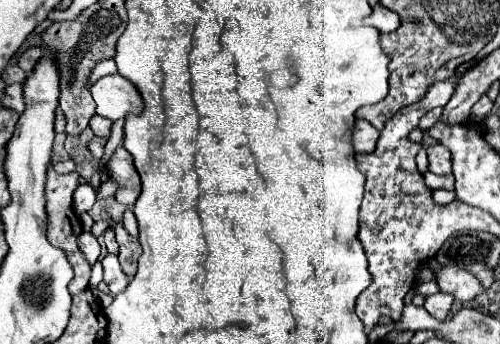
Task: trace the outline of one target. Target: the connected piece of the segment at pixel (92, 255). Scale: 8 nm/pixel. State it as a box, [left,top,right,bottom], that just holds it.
[79,233,101,265]

